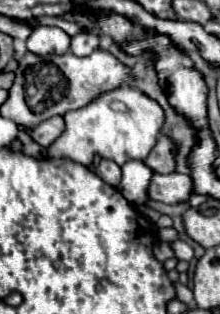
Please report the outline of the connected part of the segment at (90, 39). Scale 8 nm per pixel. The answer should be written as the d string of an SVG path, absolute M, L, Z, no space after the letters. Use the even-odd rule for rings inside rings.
M94 31L92 33L80 33L80 35L72 37L70 51L78 57L84 57L84 55L90 55L92 51L96 51L98 43L100 43L100 37Z

